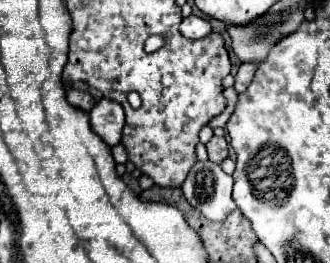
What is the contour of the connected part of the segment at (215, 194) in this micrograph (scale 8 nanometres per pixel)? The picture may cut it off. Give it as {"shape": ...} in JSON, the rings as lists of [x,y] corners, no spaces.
{"shape":[[[198,161],[182,183],[182,191],[186,201],[200,209],[206,219],[224,221],[236,209],[232,185],[232,175],[224,173],[220,165],[212,161]]]}

